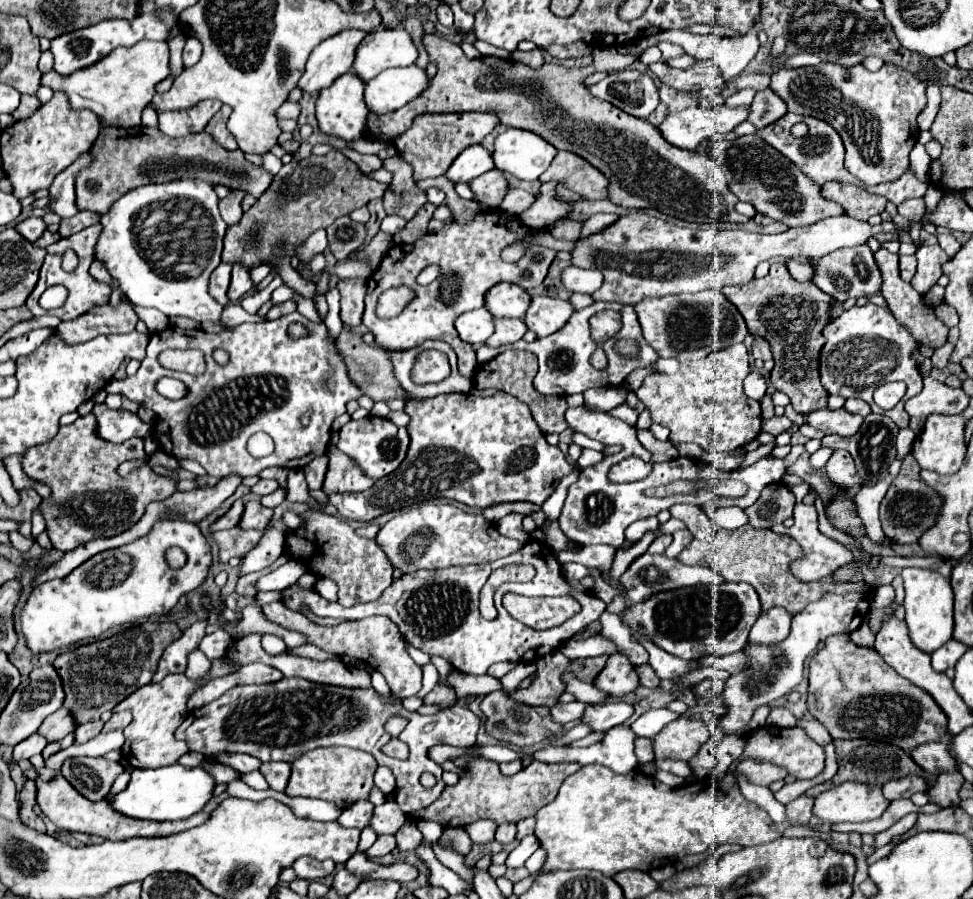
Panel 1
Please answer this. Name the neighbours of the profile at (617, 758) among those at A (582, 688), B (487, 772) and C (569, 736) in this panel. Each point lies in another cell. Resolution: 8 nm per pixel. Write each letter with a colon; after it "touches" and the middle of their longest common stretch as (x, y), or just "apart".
A: apart
B: touches (557, 763)
C: touches (558, 745)

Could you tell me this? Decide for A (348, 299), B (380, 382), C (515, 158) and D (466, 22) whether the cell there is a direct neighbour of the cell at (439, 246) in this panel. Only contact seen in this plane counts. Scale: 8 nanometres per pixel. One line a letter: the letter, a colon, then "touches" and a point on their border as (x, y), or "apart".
A: touches (364, 300)
B: touches (381, 348)
C: apart
D: apart

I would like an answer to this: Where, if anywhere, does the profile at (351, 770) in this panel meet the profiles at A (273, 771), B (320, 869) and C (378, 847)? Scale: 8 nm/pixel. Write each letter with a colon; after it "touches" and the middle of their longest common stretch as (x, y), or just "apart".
A: touches (289, 777)
B: apart
C: apart

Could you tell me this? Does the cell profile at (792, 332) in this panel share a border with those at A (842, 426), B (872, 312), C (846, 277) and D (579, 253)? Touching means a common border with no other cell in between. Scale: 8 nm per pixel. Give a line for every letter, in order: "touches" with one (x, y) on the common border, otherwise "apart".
A: touches (816, 409)
B: touches (818, 360)
C: touches (823, 291)
D: touches (738, 284)

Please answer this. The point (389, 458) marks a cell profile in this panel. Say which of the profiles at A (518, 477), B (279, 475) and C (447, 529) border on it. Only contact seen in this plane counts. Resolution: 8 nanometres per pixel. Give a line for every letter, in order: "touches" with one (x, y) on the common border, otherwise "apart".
A: touches (403, 458)
B: apart
C: apart

